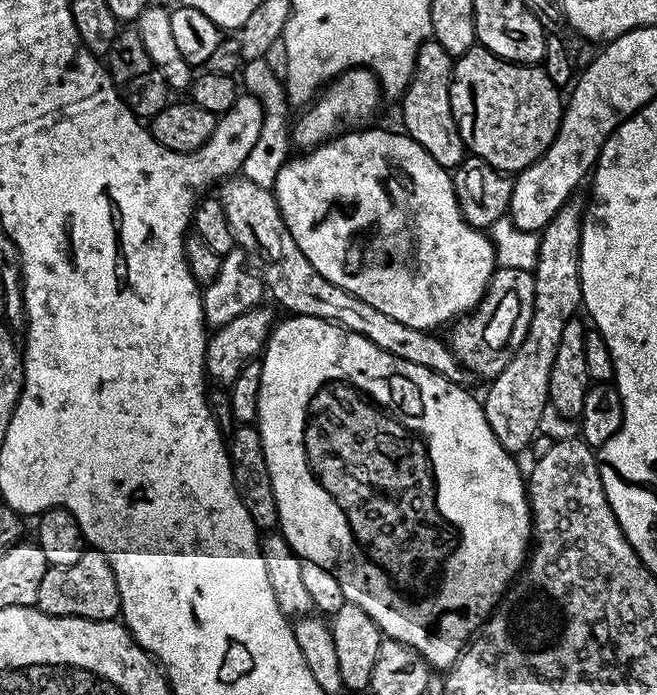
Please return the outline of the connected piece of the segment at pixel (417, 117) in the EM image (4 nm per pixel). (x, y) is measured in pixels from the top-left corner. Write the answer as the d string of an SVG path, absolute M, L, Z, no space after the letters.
M425 40L416 55L412 80L399 101L400 116L404 119L403 131L414 142L418 142L418 146L422 146L422 150L426 150L426 154L430 154L430 158L438 162L438 166L449 170L459 168L466 155L464 139L454 122L450 106L453 63L454 58L446 54L446 50L442 50L436 40Z

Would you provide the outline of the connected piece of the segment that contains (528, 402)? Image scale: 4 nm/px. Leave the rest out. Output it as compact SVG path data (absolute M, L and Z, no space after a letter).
M569 202L539 233L538 262L534 269L534 314L530 318L530 330L526 338L522 338L522 346L518 346L506 370L502 370L502 374L487 385L488 393L482 396L486 422L490 422L494 438L513 454L520 454L535 438L544 420L544 411L549 411L550 366L554 366L554 354L558 354L558 342L562 342L562 329L582 308L581 225L581 205L579 208L576 202Z

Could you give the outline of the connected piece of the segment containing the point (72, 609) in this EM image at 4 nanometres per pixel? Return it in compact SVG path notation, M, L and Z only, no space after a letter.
M89 547L70 566L50 566L42 574L42 583L38 586L38 598L35 607L51 616L69 616L87 620L115 620L120 616L120 595L114 570L99 550Z

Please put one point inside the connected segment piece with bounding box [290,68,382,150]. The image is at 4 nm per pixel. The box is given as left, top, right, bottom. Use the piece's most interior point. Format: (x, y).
(346, 103)

